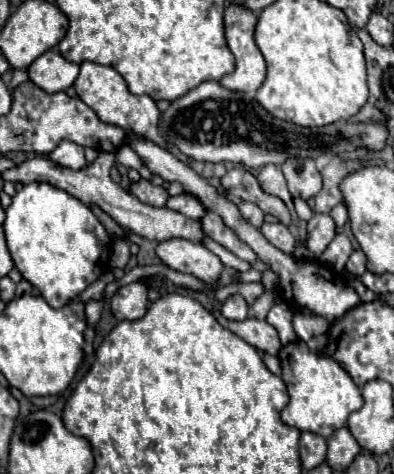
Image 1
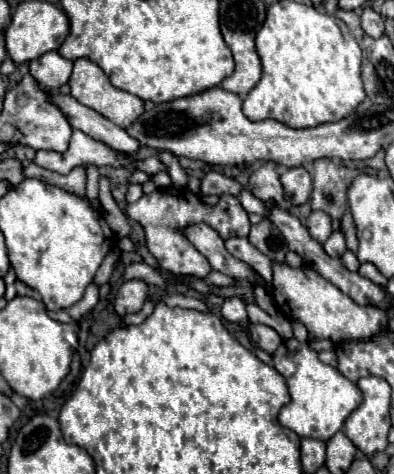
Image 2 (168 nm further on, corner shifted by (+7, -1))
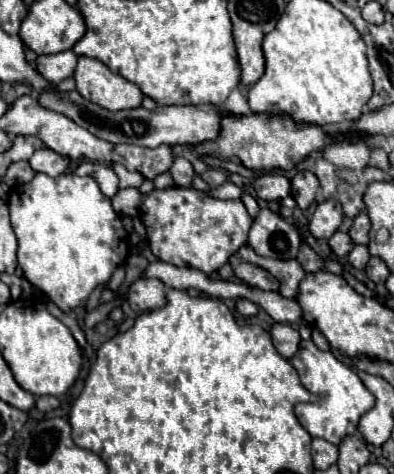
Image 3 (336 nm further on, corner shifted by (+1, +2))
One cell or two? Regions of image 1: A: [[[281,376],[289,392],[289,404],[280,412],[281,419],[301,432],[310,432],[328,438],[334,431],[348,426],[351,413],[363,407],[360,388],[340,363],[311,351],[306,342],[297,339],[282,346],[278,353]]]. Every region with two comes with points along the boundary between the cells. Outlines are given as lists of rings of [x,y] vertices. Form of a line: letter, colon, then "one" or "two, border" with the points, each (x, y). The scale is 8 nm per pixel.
A: one

